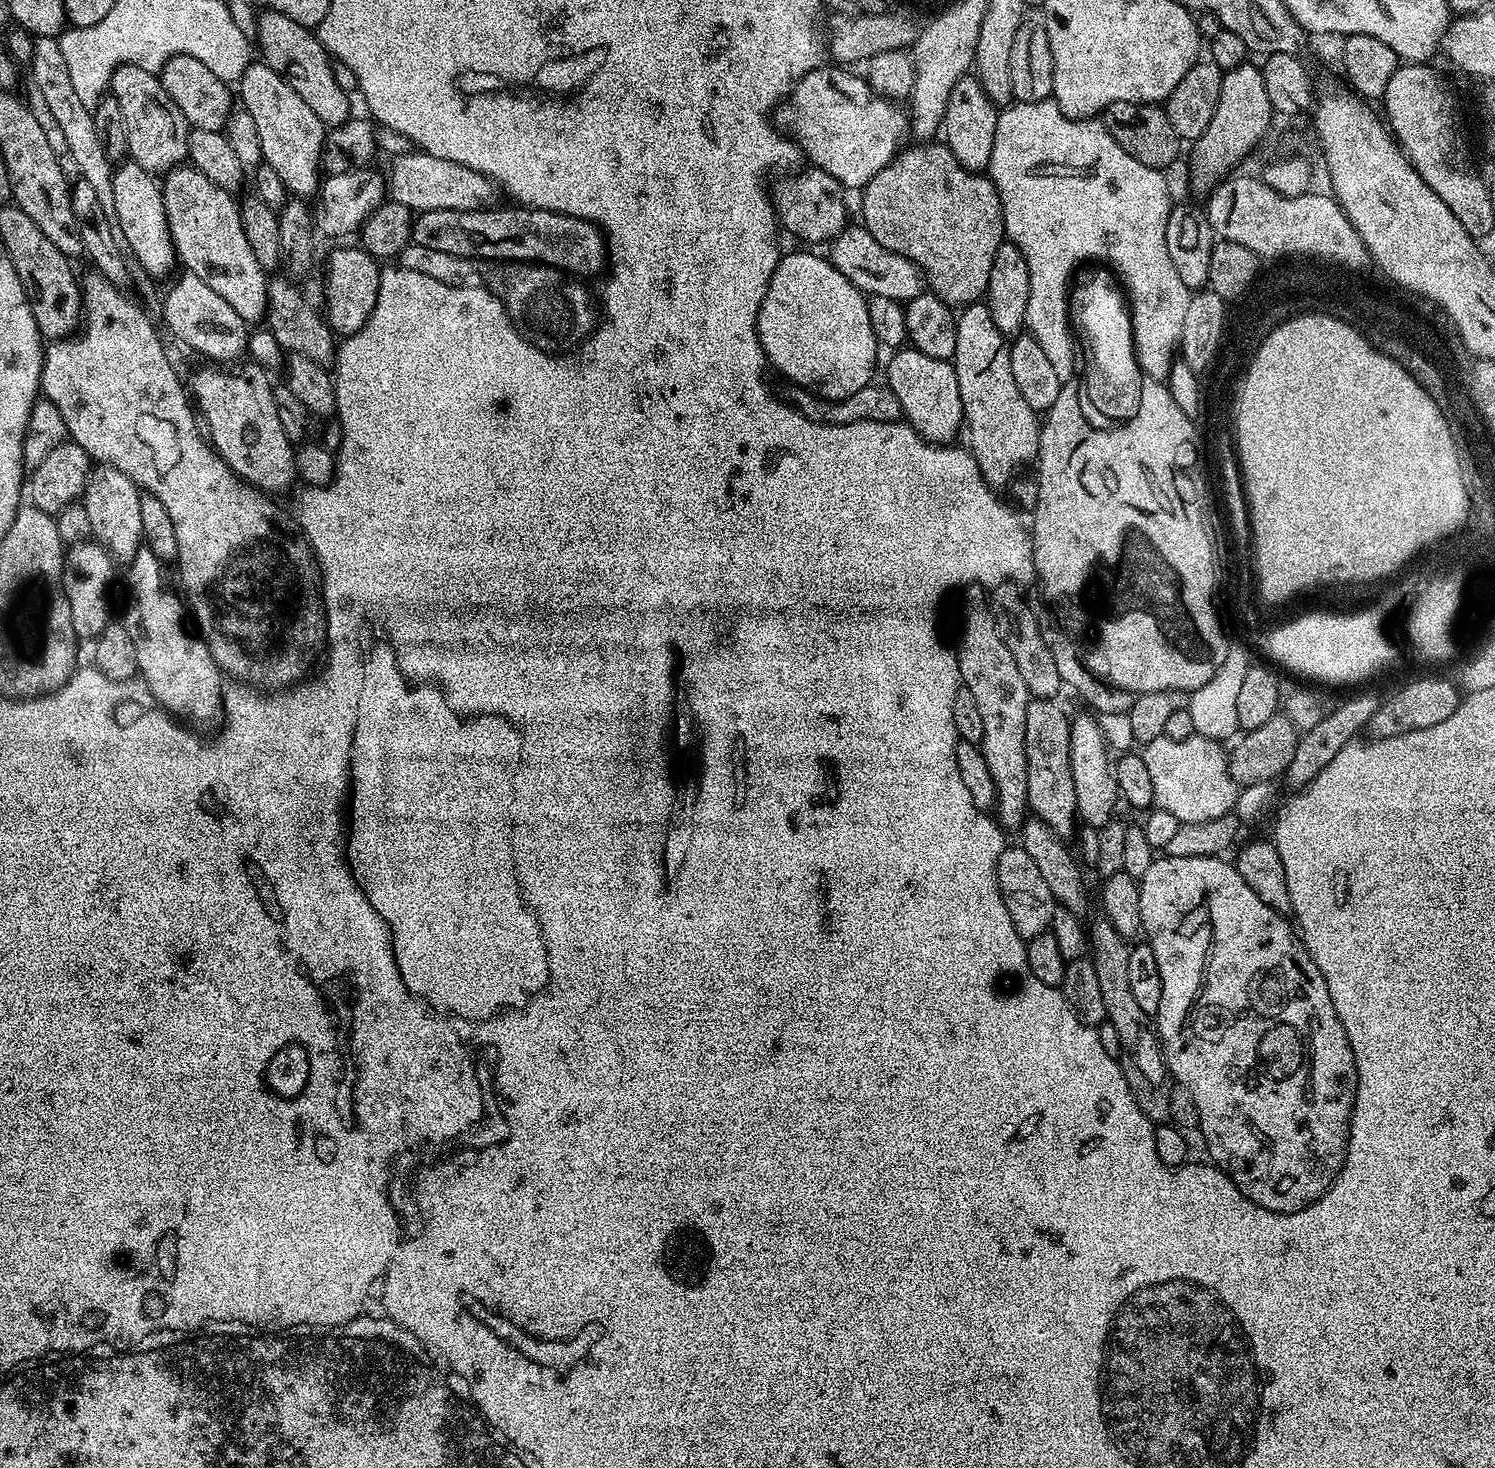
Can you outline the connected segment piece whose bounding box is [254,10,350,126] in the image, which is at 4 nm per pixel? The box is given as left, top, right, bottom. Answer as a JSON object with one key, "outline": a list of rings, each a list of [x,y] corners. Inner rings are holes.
{"outline":[[[261,11],[255,17],[256,30],[254,40],[260,43],[260,52],[263,63],[270,66],[270,70],[274,70],[274,74],[278,74],[290,86],[290,90],[294,90],[294,94],[298,94],[298,98],[302,98],[302,102],[306,102],[306,106],[310,106],[310,110],[314,110],[314,114],[318,114],[318,118],[326,126],[335,126],[344,123],[349,119],[348,100],[349,93],[342,90],[342,86],[338,86],[338,82],[334,79],[334,70],[332,69],[333,61],[330,59],[327,50],[320,45],[320,37],[315,31],[309,30],[304,25],[299,25],[293,19],[288,18],[285,14],[271,11]]]}

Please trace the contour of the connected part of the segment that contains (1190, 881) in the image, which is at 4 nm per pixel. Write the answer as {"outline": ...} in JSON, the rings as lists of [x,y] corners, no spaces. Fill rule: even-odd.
{"outline":[[[1161,855],[1162,858],[1153,859],[1150,870],[1146,870],[1146,874],[1139,877],[1140,885],[1140,927],[1147,943],[1151,944],[1154,950],[1154,958],[1158,958],[1158,974],[1162,974],[1162,1002],[1158,1002],[1158,1010],[1154,1017],[1155,1028],[1160,1036],[1160,1042],[1163,1045],[1165,1062],[1168,1063],[1168,1069],[1171,1072],[1173,1081],[1179,1087],[1190,1090],[1190,1098],[1194,1098],[1194,1106],[1198,1106],[1198,1132],[1204,1135],[1204,1144],[1208,1147],[1211,1163],[1227,1172],[1229,1178],[1238,1186],[1238,1190],[1242,1190],[1242,1194],[1246,1194],[1246,1198],[1250,1198],[1258,1206],[1262,1206],[1271,1212],[1297,1212],[1306,1206],[1310,1206],[1314,1201],[1320,1200],[1322,1194],[1326,1194],[1326,1190],[1336,1180],[1336,1175],[1340,1172],[1341,1166],[1344,1164],[1344,1154],[1348,1147],[1348,1121],[1352,1119],[1352,1104],[1356,1101],[1356,1063],[1354,1062],[1354,1054],[1350,1050],[1350,1042],[1346,1038],[1346,1030],[1342,1026],[1342,1022],[1336,1013],[1336,1004],[1330,1002],[1330,990],[1326,990],[1326,982],[1322,978],[1322,974],[1318,970],[1318,966],[1314,966],[1314,962],[1310,958],[1310,954],[1304,948],[1304,942],[1294,931],[1293,925],[1288,924],[1281,913],[1275,912],[1266,902],[1262,902],[1262,898],[1258,898],[1258,894],[1254,894],[1254,890],[1250,890],[1250,886],[1246,886],[1246,878],[1242,878],[1242,874],[1238,874],[1235,863],[1224,861],[1220,856],[1169,856]]]}

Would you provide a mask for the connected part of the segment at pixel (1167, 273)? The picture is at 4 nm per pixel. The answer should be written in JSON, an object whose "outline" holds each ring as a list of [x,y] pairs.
{"outline":[[[1051,98],[1042,101],[1034,101],[1033,104],[1023,104],[1016,102],[1011,106],[1005,107],[1003,111],[999,113],[998,126],[994,130],[994,150],[990,154],[990,162],[988,163],[986,172],[991,179],[992,185],[996,187],[998,194],[1000,195],[1000,205],[1002,206],[1002,214],[1004,215],[1005,237],[1007,237],[1011,243],[1014,243],[1020,247],[1022,254],[1026,258],[1026,266],[1030,266],[1030,302],[1026,302],[1026,318],[1024,319],[1027,331],[1038,342],[1038,346],[1042,346],[1042,350],[1046,353],[1046,358],[1048,361],[1050,361],[1051,368],[1054,369],[1054,374],[1058,374],[1058,378],[1061,380],[1061,382],[1065,380],[1071,380],[1074,376],[1072,367],[1074,367],[1076,364],[1075,358],[1072,357],[1072,340],[1074,341],[1074,336],[1070,331],[1070,317],[1068,314],[1068,297],[1070,295],[1070,283],[1068,284],[1068,279],[1071,278],[1072,271],[1074,271],[1075,268],[1083,262],[1083,260],[1105,260],[1106,263],[1113,264],[1113,266],[1108,266],[1111,266],[1113,269],[1115,269],[1115,271],[1118,273],[1119,279],[1122,281],[1123,287],[1126,289],[1126,299],[1130,305],[1130,311],[1132,314],[1132,339],[1136,349],[1136,359],[1139,360],[1140,367],[1143,368],[1144,371],[1148,373],[1148,375],[1152,376],[1158,381],[1163,381],[1165,377],[1167,377],[1168,371],[1172,369],[1174,363],[1172,352],[1174,356],[1174,353],[1177,351],[1180,342],[1180,335],[1182,334],[1182,322],[1185,321],[1186,306],[1190,297],[1190,289],[1184,285],[1182,278],[1178,278],[1178,270],[1174,270],[1174,262],[1170,262],[1170,253],[1166,250],[1166,218],[1170,214],[1170,210],[1174,207],[1174,199],[1172,200],[1171,194],[1168,193],[1168,180],[1166,177],[1164,177],[1166,176],[1165,173],[1158,169],[1151,169],[1150,166],[1143,165],[1142,162],[1138,162],[1138,159],[1131,157],[1130,154],[1128,154],[1126,150],[1124,150],[1122,146],[1120,146],[1118,142],[1111,136],[1111,134],[1108,132],[1108,127],[1104,122],[1101,122],[1096,118],[1090,120],[1071,120],[1070,117],[1068,117],[1066,114],[1062,114],[1062,110],[1058,105],[1056,105],[1055,100]]]}

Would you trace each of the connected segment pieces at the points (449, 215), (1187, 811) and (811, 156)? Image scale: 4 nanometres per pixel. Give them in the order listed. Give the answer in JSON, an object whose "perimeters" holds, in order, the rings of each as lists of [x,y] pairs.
{"perimeters":[[[[497,206],[489,207],[487,210],[477,210],[469,212],[468,210],[430,210],[429,212],[421,212],[412,221],[412,238],[411,243],[422,246],[426,250],[440,250],[442,254],[450,254],[451,256],[461,256],[467,260],[479,260],[487,262],[487,260],[512,260],[508,262],[527,262],[530,264],[539,264],[546,267],[551,267],[565,273],[579,276],[594,276],[608,262],[607,243],[603,233],[595,225],[588,220],[576,219],[573,216],[558,215],[556,212],[542,211],[540,209],[527,209],[523,206],[508,206],[512,208],[496,208]]],[[[1164,735],[1143,745],[1142,755],[1154,785],[1157,809],[1174,814],[1180,824],[1197,824],[1229,815],[1236,807],[1238,785],[1231,777],[1229,753],[1218,740],[1194,735],[1175,740]]],[[[840,66],[828,67],[815,68],[792,89],[790,99],[779,109],[781,112],[778,124],[781,129],[790,133],[791,139],[795,140],[796,147],[811,167],[830,174],[830,178],[837,180],[845,190],[862,190],[870,182],[870,178],[874,178],[874,174],[878,174],[878,170],[885,168],[901,151],[905,143],[904,135],[907,137],[910,132],[910,116],[905,109],[904,112],[900,109],[899,103],[877,95],[863,75],[855,76],[852,73],[855,71],[845,70]]]]}

